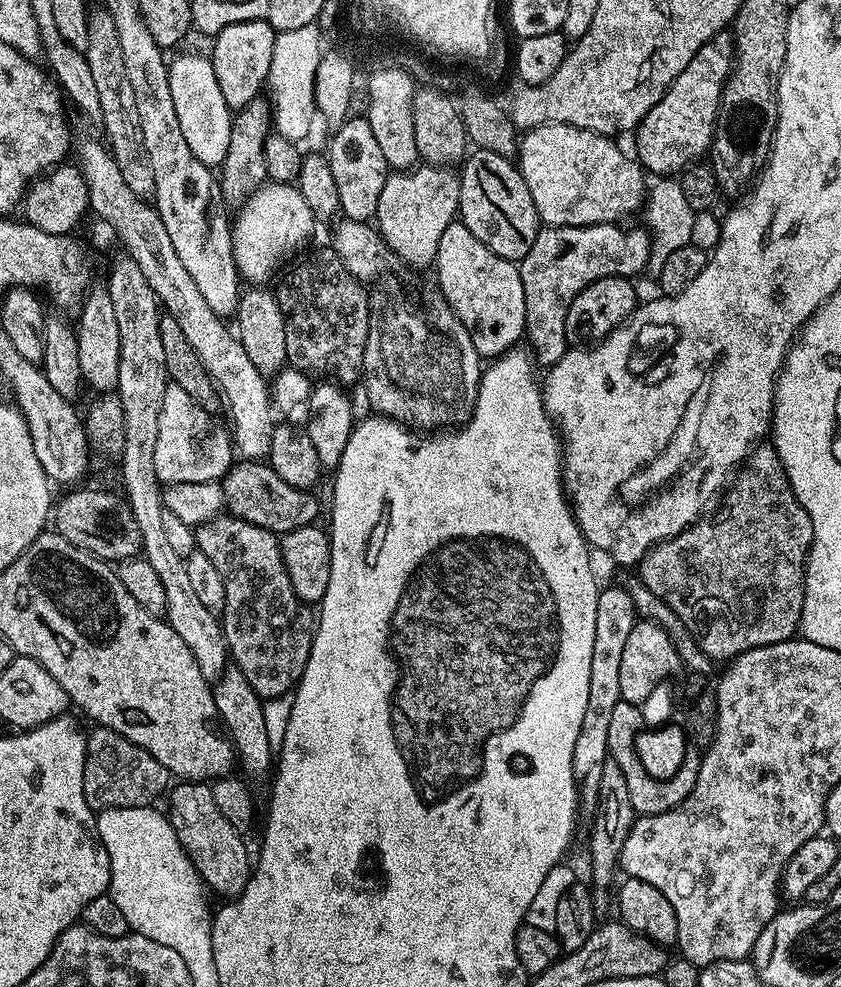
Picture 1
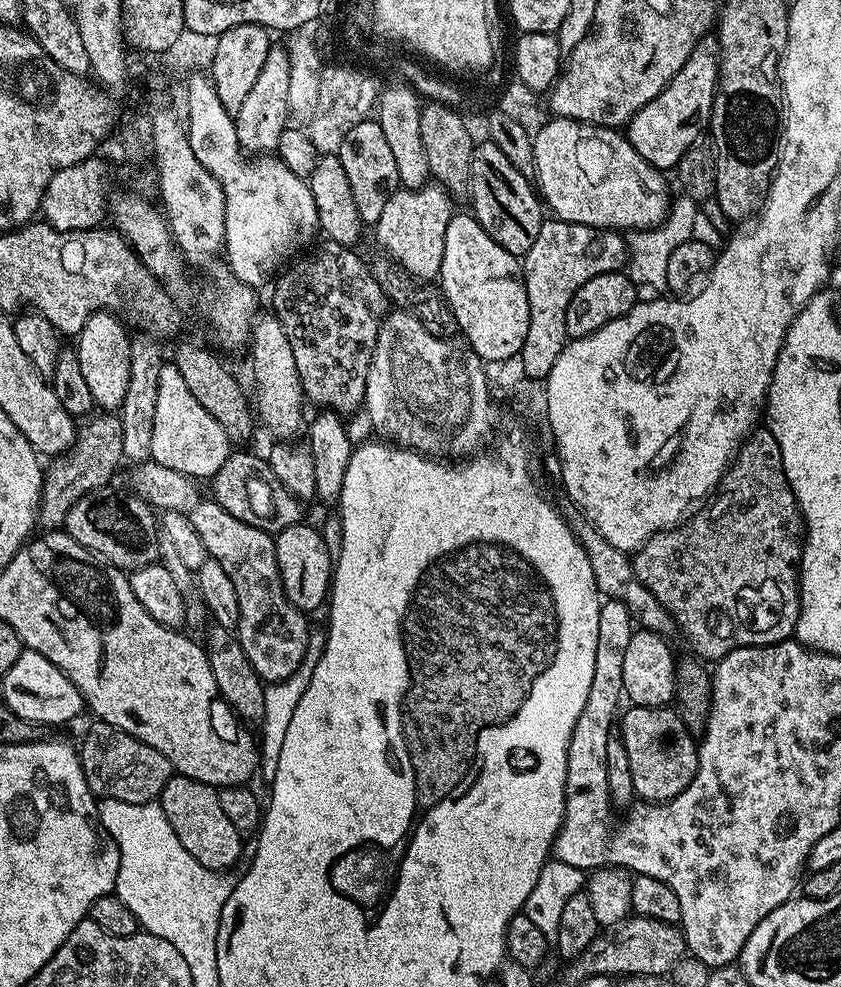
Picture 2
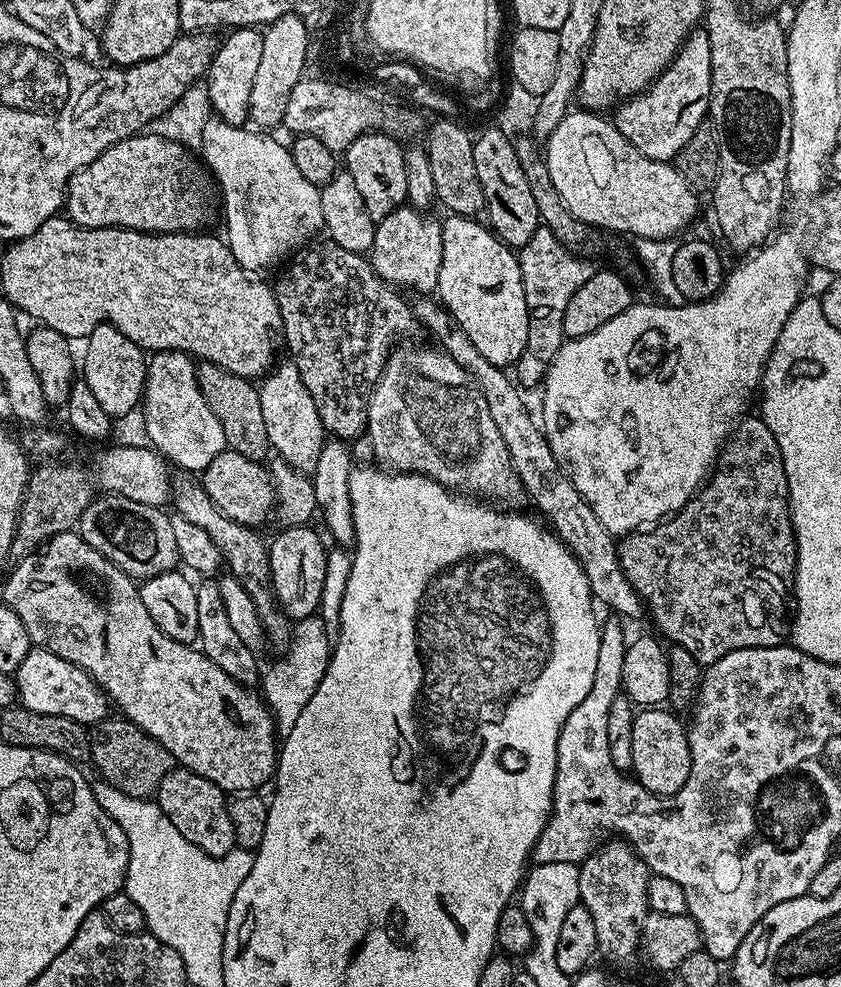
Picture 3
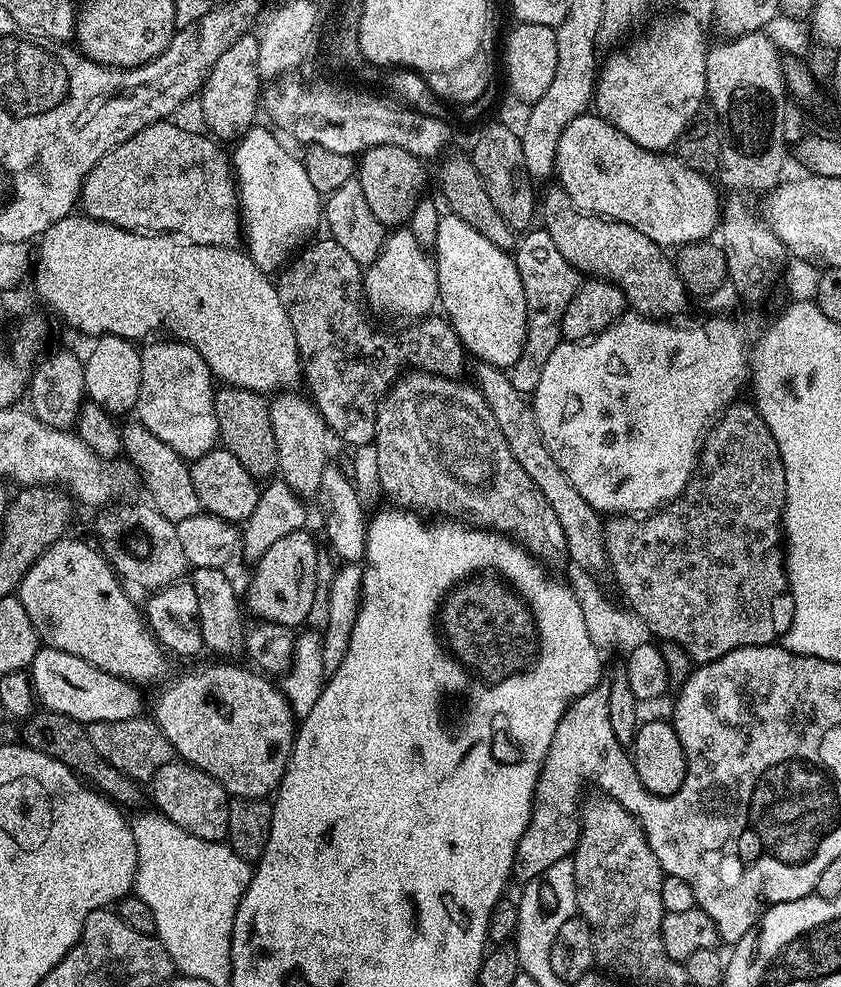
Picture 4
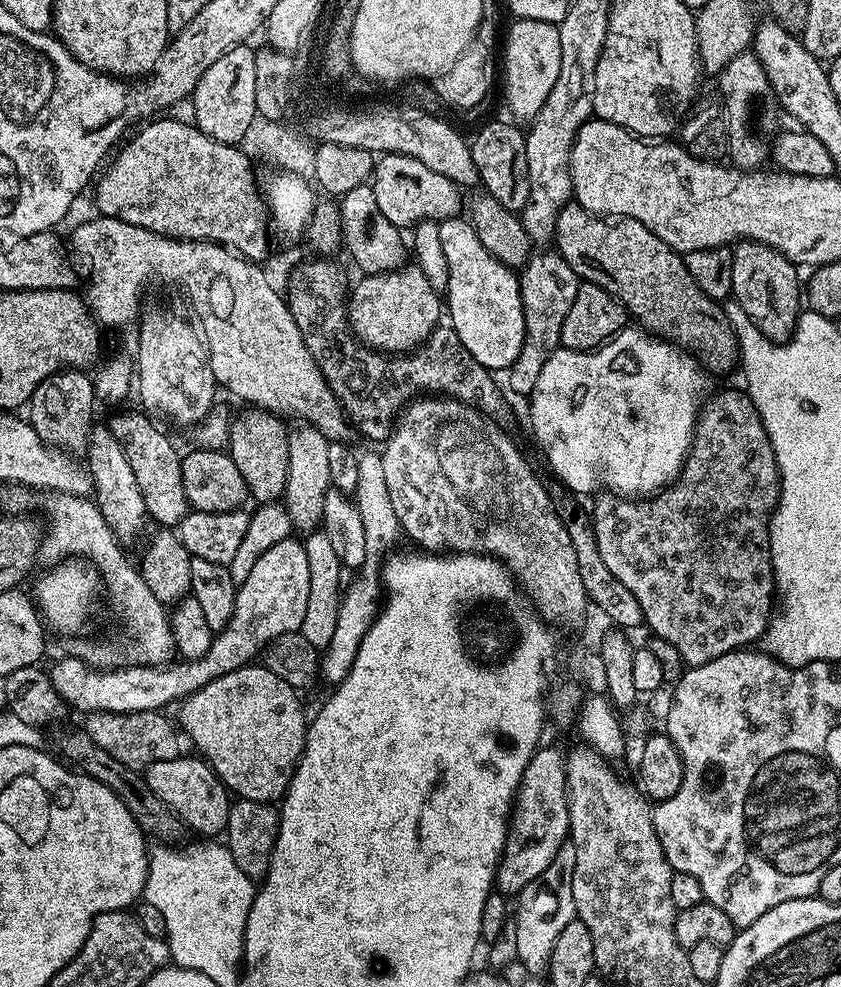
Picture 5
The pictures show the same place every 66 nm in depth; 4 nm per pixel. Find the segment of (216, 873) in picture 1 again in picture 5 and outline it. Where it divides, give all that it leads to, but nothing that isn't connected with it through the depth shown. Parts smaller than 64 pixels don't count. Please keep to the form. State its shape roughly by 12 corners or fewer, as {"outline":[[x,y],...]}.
{"outline":[[181,754],[142,775],[189,829],[216,838],[230,793],[207,762]]}

